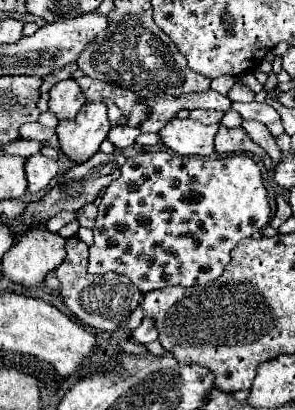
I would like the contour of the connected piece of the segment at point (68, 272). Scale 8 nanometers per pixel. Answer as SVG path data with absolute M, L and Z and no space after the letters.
M77 236L65 238L67 242L67 258L65 262L55 270L55 276L61 282L61 298L65 306L85 324L97 330L107 330L113 332L117 330L129 314L137 308L141 300L141 290L131 284L129 278L109 272L103 276L95 276L87 272L87 252L85 252L85 242Z

